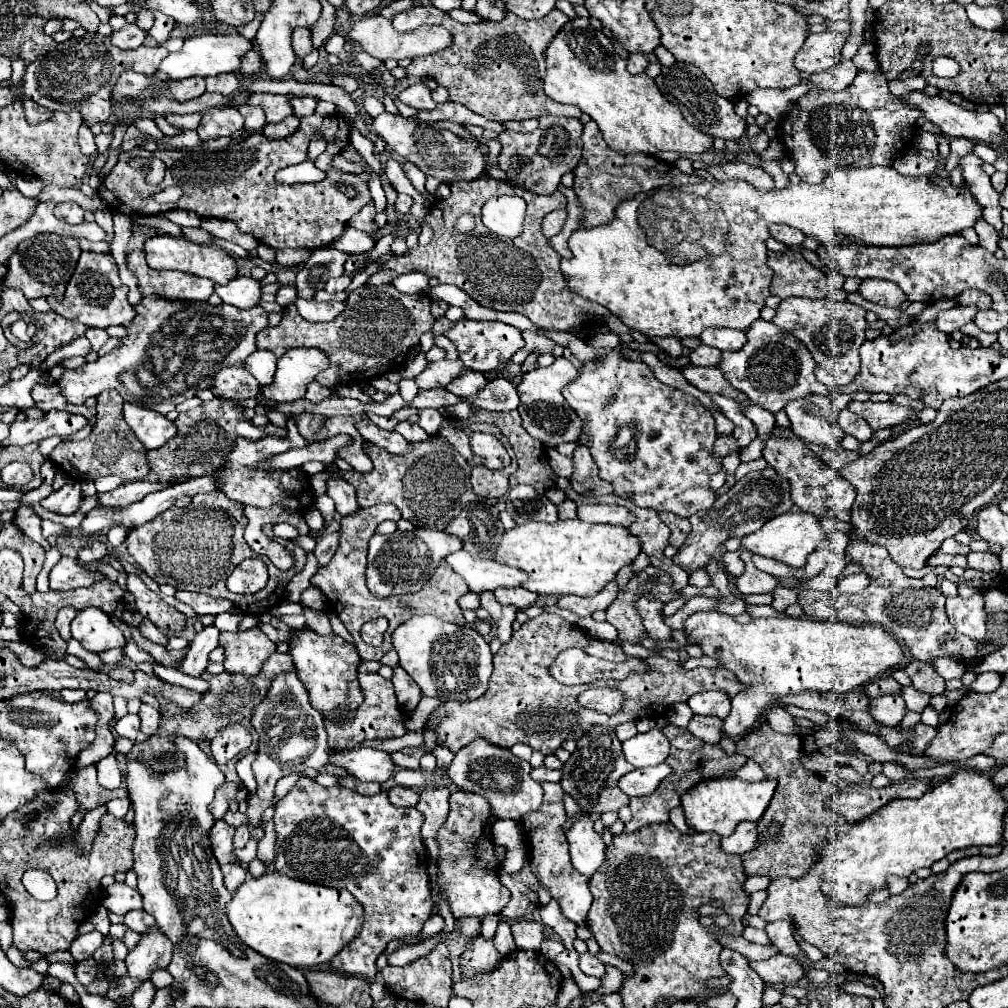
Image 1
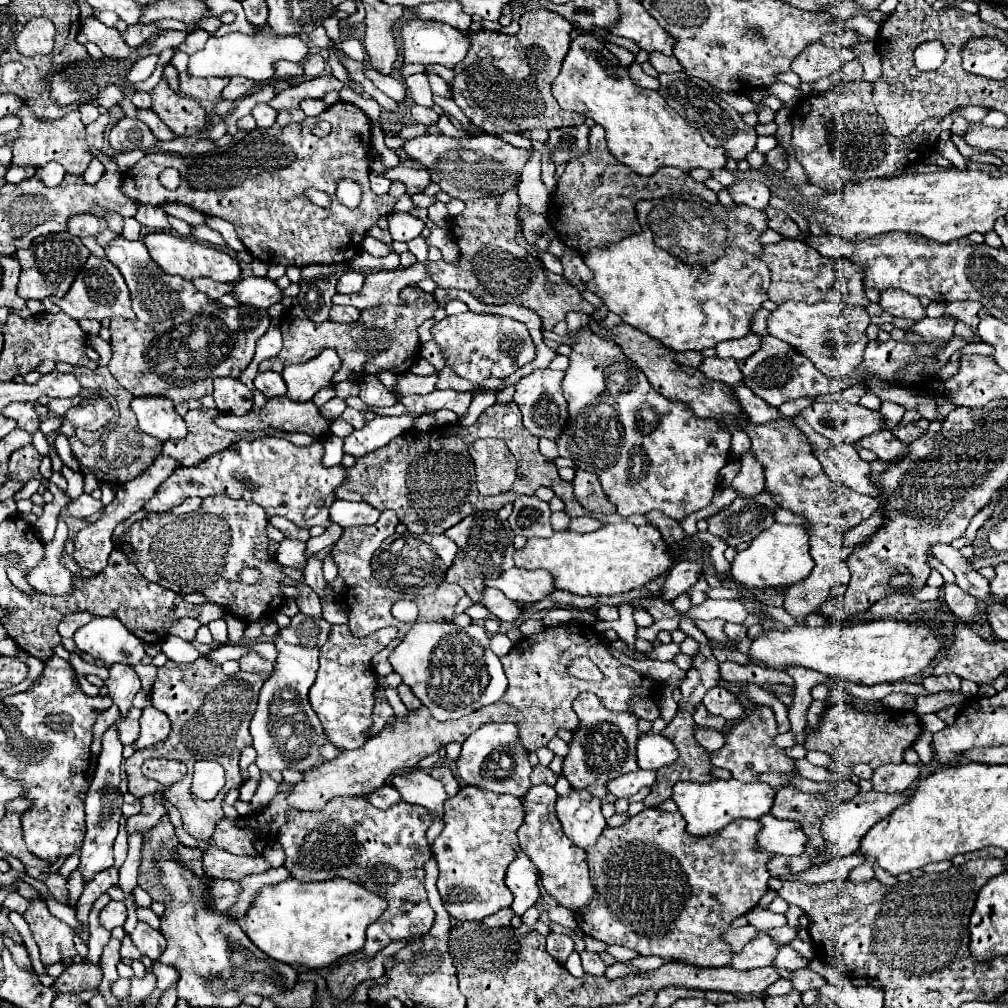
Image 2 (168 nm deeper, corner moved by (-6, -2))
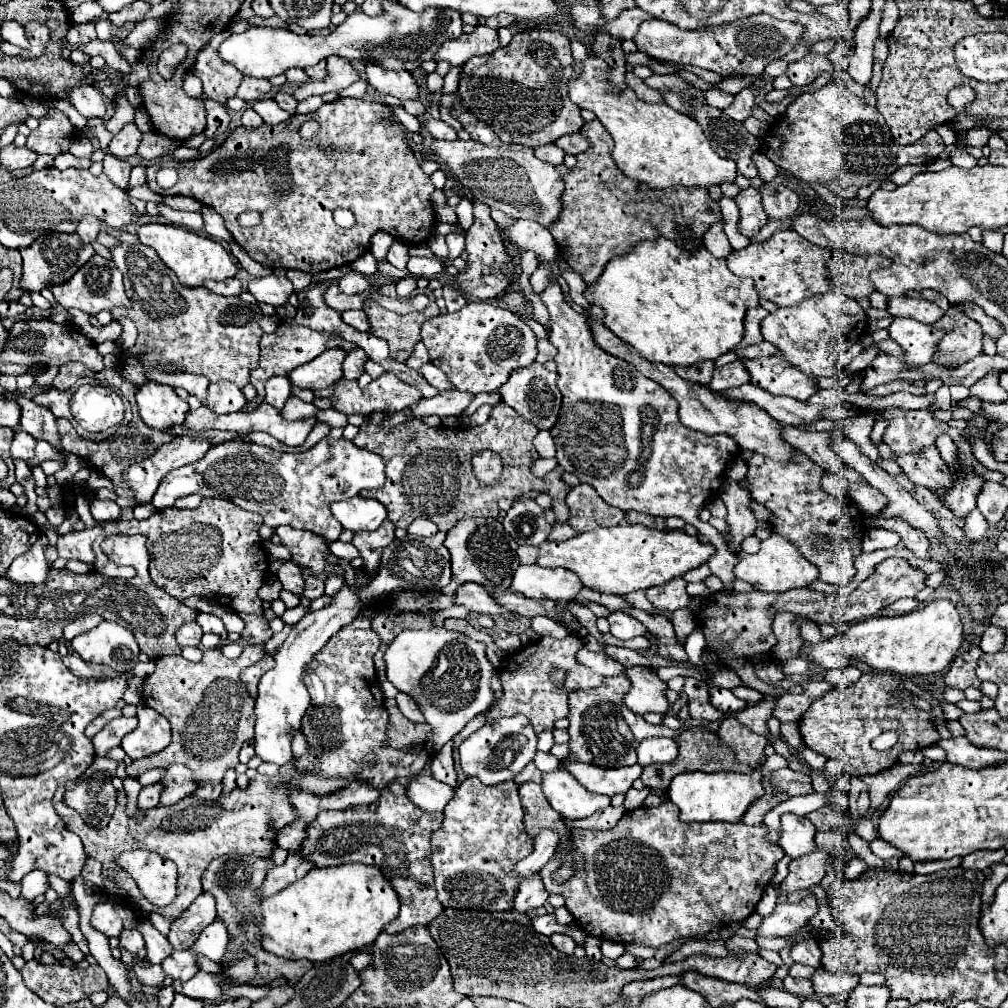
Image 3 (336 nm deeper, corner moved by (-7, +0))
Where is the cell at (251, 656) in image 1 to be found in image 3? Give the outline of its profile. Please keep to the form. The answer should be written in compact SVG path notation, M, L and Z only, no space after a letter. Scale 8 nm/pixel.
M263 656L259 662L255 662L253 666L249 666L247 670L241 670L241 680L247 684L247 690L249 694L255 698L257 694L257 684L259 684L259 678L273 666L273 658L271 656Z

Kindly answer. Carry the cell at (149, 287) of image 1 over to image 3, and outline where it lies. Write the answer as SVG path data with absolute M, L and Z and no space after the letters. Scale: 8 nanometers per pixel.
M229 278L229 280L225 280L225 282L205 280L203 286L209 288L211 292L219 294L219 296L239 296L239 294L241 294L241 282L239 282L237 278Z

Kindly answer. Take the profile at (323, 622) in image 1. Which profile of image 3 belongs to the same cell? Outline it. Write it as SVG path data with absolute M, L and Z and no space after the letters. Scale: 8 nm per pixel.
M291 560L285 562L285 564L279 568L277 578L281 580L281 584L283 584L285 590L297 594L299 598L303 596L303 592L305 592L305 578L303 578L303 574L301 574L301 568L295 566Z

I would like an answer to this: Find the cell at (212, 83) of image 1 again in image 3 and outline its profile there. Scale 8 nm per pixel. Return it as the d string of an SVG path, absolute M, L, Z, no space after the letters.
M243 76L241 80L241 86L237 90L237 96L243 98L245 102L255 102L263 96L267 96L271 92L271 84L269 80L263 80L263 78L251 78L251 76Z

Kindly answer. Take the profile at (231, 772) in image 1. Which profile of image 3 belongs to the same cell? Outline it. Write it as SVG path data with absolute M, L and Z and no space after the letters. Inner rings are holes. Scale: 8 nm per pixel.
M246 645L240 657L235 660L225 658L219 648L205 650L199 662L189 662L183 656L159 658L155 672L147 676L143 684L141 698L149 708L157 710L171 722L173 740L165 750L157 754L133 760L127 766L127 774L131 778L139 778L151 768L181 762L189 766L197 778L197 790L193 796L201 800L217 800L225 772L239 764L237 754L243 742L253 738L255 698L245 690L240 672L258 662L265 654L262 646ZM233 661L238 668L233 666Z

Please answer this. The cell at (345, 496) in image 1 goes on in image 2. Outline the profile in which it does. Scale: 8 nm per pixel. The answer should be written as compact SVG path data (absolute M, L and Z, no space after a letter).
M336 500L330 506L330 520L334 524L340 524L342 528L350 526L370 526L376 524L380 518L380 512L366 502L346 502L346 500Z

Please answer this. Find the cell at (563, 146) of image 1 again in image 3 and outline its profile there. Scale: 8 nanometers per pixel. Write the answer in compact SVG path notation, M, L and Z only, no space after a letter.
M577 132L577 134L569 134L569 136L561 136L557 142L555 142L559 148L563 148L565 152L569 152L569 154L581 154L581 152L585 152L587 148L589 148L589 142L583 138L583 134L581 132Z

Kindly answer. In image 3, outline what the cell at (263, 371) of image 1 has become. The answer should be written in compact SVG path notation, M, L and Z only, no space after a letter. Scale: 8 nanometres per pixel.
M273 376L265 384L265 402L275 408L283 408L291 396L291 382L287 376Z

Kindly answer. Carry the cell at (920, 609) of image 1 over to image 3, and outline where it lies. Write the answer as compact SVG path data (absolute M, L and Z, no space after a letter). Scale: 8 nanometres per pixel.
M973 646L967 652L959 654L949 664L949 670L945 674L945 684L959 688L959 690L965 690L967 686L981 688L981 680L975 674L975 666L977 666L977 660L981 658L981 654L983 654L983 650L979 646Z

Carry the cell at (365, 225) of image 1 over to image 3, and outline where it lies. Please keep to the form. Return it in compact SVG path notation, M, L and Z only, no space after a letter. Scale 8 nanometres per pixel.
M393 242L389 252L387 252L387 260L397 266L397 268L405 268L407 266L407 260L409 260L409 254L407 254L407 246L403 242Z

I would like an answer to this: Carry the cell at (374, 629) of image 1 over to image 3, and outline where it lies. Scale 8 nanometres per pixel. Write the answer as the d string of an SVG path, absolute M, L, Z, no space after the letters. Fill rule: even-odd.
M363 610L359 618L355 618L349 626L343 626L327 644L325 648L313 658L309 664L307 676L305 676L305 686L311 694L311 708L303 716L303 734L307 736L311 744L311 752L307 756L301 756L295 760L297 768L311 770L321 776L353 776L361 774L361 780L369 782L371 786L385 786L395 778L413 778L417 776L423 766L429 760L429 754L425 748L413 750L413 752L403 752L403 750L393 750L387 748L385 742L385 730L387 730L387 710L383 708L383 694L379 688L379 682L375 680L375 664L373 656L381 646L381 638L377 638L375 630L371 628L371 610ZM377 758L377 766L369 766L371 760Z

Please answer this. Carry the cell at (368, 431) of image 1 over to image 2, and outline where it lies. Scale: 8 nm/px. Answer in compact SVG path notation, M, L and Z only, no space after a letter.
M346 408L342 414L340 414L342 420L346 420L348 424L352 424L356 430L360 430L364 426L364 420L362 420L362 412L358 410L352 410L352 408Z

